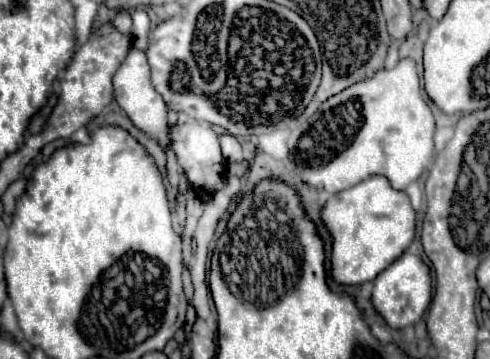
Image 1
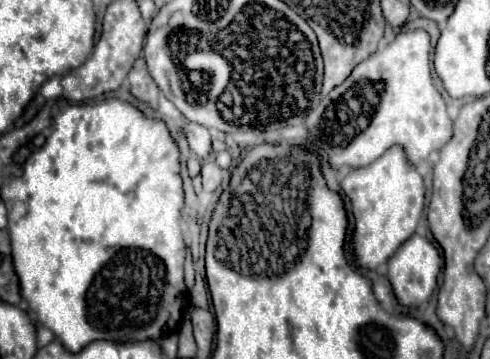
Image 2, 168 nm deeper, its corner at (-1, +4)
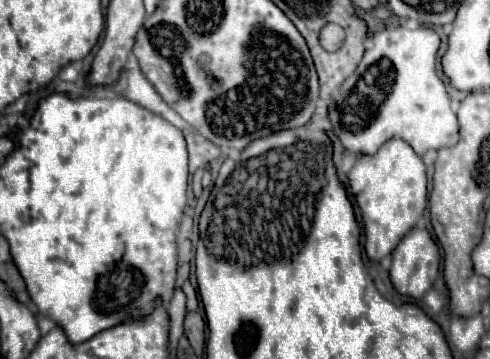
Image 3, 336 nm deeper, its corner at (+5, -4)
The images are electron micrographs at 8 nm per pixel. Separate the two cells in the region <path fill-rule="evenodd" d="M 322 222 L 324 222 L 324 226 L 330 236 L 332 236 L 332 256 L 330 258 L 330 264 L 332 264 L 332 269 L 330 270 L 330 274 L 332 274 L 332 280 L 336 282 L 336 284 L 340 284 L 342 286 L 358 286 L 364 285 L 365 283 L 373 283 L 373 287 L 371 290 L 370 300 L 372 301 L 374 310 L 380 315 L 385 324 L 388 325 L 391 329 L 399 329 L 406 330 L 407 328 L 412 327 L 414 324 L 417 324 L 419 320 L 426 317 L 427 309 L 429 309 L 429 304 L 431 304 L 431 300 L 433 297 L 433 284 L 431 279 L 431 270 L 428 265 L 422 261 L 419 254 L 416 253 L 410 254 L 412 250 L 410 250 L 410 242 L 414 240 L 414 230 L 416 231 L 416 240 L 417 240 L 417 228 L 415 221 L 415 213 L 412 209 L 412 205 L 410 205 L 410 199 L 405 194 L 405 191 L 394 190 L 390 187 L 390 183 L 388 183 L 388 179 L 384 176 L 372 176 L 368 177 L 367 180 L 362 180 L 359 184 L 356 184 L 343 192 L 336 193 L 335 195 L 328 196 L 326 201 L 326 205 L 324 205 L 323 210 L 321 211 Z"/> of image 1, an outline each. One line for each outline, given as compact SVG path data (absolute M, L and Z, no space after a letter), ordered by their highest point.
M372 176L368 177L367 180L362 180L359 184L356 184L343 192L336 193L335 195L328 196L326 205L324 205L323 210L321 211L322 222L330 236L332 236L332 256L330 258L330 264L332 264L332 269L330 274L332 274L332 280L336 284L342 286L358 286L364 285L365 283L373 283L373 280L376 279L376 276L380 272L384 271L386 267L390 266L394 260L398 259L399 256L402 256L405 251L410 250L410 242L414 240L414 230L416 231L416 240L417 240L417 228L415 221L415 213L410 205L410 199L405 194L405 191L394 190L390 187L388 179L384 176Z
M412 250L405 251L373 280L369 298L374 310L391 329L406 330L417 324L419 320L426 317L427 309L429 309L433 297L431 270L418 253L414 256L414 254L410 254L411 252Z

